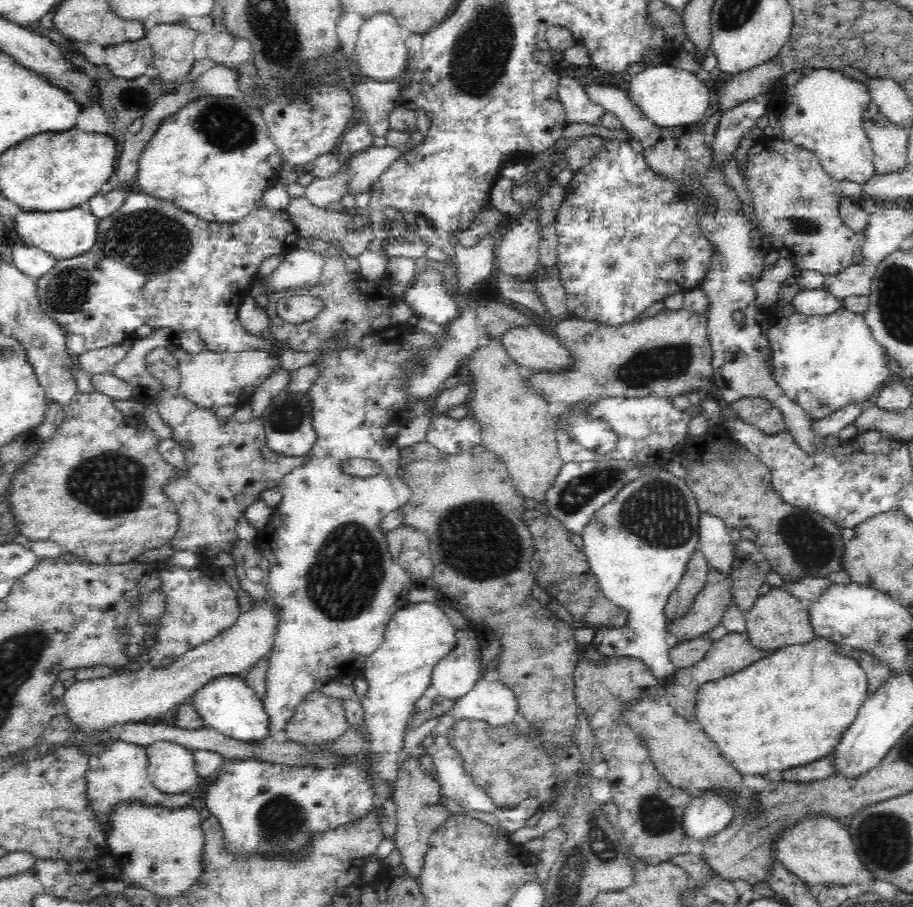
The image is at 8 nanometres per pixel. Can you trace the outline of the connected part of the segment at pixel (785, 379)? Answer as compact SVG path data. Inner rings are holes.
M844 307L824 316L798 312L775 314L768 331L767 343L771 356L763 357L763 360L767 360L767 373L770 378L785 396L794 400L794 403L800 405L815 420L826 418L850 400L867 400L871 403L878 389L888 380L889 374L882 365L882 348L874 341L863 313L854 314Z

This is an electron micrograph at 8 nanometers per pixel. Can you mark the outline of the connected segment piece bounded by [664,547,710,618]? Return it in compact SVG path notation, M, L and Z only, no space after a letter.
M699 547L690 553L678 584L670 591L664 614L667 618L681 615L705 585L710 568Z

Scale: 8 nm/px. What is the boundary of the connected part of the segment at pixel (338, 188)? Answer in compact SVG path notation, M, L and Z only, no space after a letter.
M342 164L341 170L334 176L334 178L318 179L314 178L310 184L304 187L303 197L312 206L324 209L328 204L334 201L339 201L345 194L345 174L346 166Z

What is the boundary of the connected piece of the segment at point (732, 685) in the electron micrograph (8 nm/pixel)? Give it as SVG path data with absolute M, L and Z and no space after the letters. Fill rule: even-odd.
M814 634L814 636L805 643L791 644L779 648L778 650L768 652L768 655L754 661L752 664L746 666L746 668L740 669L730 676L706 682L706 684L698 690L695 699L698 705L698 724L704 727L706 734L715 744L720 756L730 766L737 768L743 775L764 775L768 774L770 770L784 771L787 768L794 768L812 762L813 760L818 760L820 757L836 751L838 744L842 742L842 738L846 734L846 730L848 730L850 724L856 720L861 704L870 693L868 690L868 675L866 675L866 671L862 669L862 665L858 663L853 656L850 656L848 652L842 651L842 648L838 647L839 645L840 644L836 643L836 641Z

